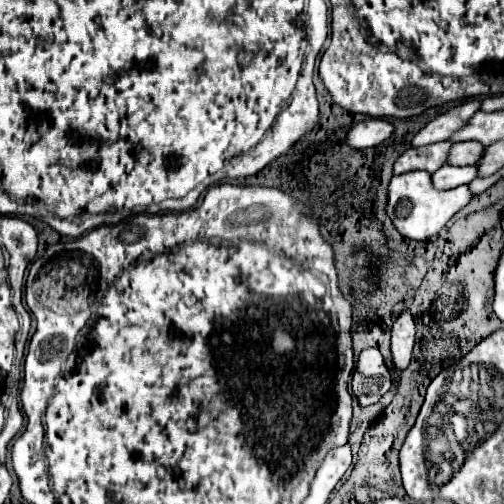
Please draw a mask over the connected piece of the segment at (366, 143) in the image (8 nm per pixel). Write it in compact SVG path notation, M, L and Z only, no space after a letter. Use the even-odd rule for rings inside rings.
M368 119L354 125L348 133L348 145L356 149L376 147L384 143L394 133L394 125L386 119Z

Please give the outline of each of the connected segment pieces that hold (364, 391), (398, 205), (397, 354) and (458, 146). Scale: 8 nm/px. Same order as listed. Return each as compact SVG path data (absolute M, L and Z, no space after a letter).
M364 349L358 357L356 369L352 373L352 395L358 399L360 407L376 403L392 385L390 371L378 349Z
M408 171L402 175L394 175L388 189L388 217L394 227L408 239L430 239L442 231L442 227L456 215L462 207L472 201L472 191L468 185L460 185L456 189L440 191L432 185L432 175L426 171Z
M402 311L400 317L394 321L392 327L392 361L396 365L396 369L406 369L412 357L412 347L414 347L414 335L416 335L416 327L414 327L414 319L410 315L410 311Z
M462 141L454 143L448 163L450 165L478 165L478 159L482 159L482 151L486 147L478 141Z

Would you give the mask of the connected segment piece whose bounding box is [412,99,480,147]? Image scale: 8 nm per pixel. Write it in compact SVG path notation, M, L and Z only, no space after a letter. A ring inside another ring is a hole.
M478 99L466 101L462 105L448 109L446 113L434 117L424 129L420 129L416 133L416 137L412 139L412 147L422 147L422 145L430 145L430 143L450 139L450 135L454 135L454 131L460 131L462 125L466 125L476 111L480 111Z

